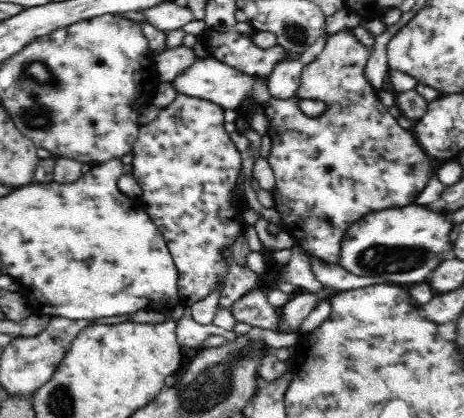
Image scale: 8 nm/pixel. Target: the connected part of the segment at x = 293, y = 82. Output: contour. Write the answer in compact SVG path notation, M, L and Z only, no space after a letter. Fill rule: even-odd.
M287 51L285 59L274 65L268 77L271 97L276 99L293 97L298 92L303 67L300 55L294 56Z

